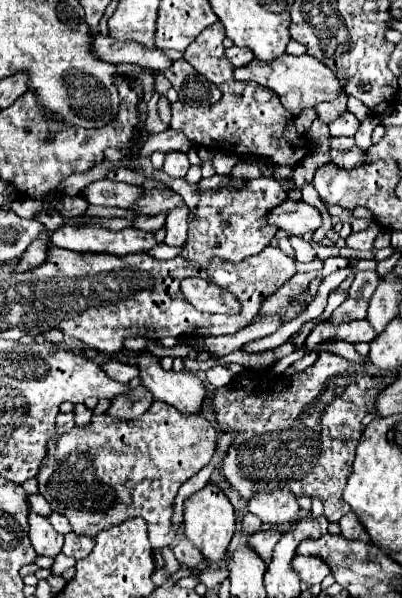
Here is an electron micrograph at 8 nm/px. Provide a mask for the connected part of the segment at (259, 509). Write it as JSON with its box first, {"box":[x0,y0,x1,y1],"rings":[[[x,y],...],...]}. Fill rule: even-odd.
{"box":[248,488,300,526],"rings":[[[286,488],[268,492],[268,494],[256,494],[256,498],[248,502],[248,510],[254,516],[258,516],[264,524],[270,524],[270,526],[296,522],[300,512],[296,496]]]}

